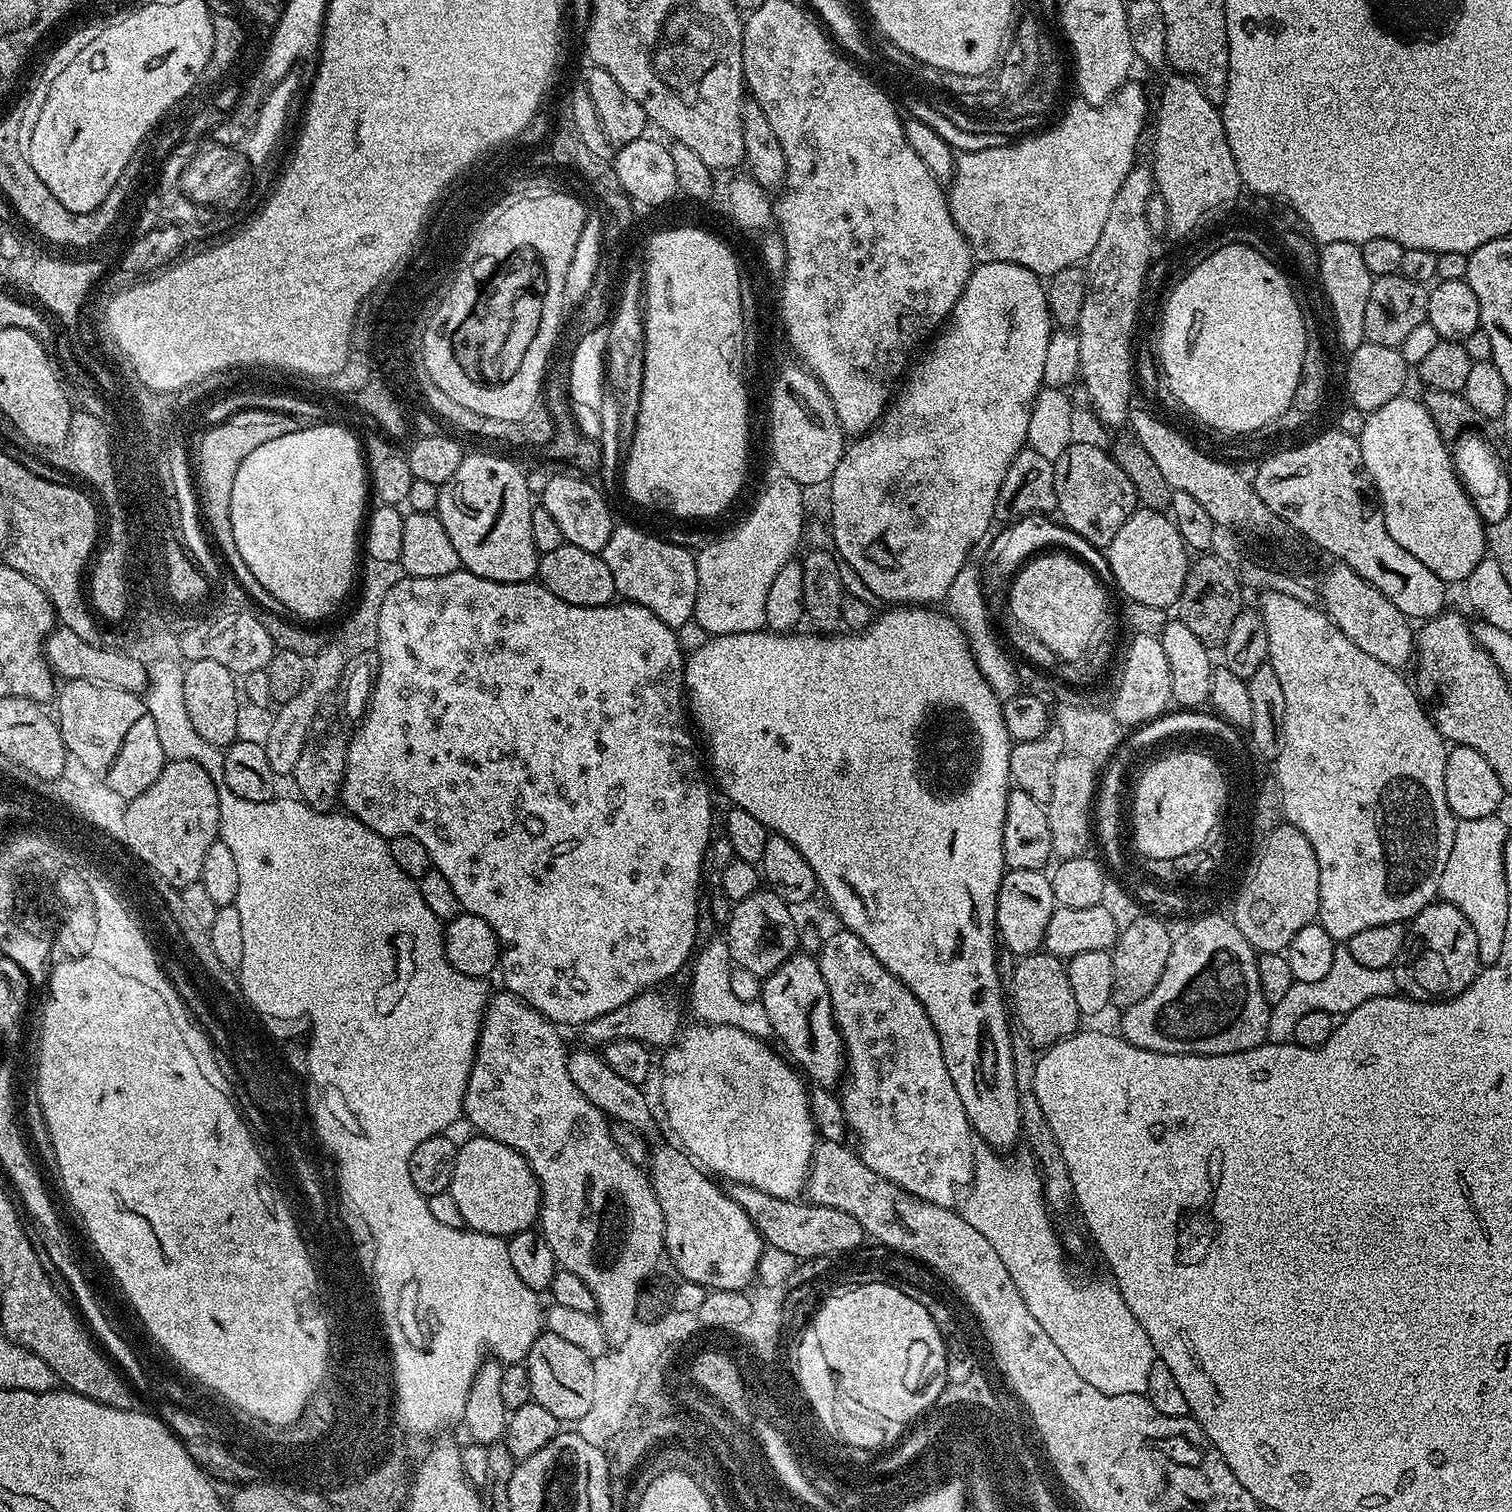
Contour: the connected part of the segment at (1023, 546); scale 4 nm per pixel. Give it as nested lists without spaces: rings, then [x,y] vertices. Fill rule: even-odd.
[[[1030,515],[1024,516],[1020,520],[1015,520],[1009,523],[992,542],[990,546],[990,552],[988,558],[990,564],[985,569],[984,577],[982,580],[984,586],[985,603],[991,609],[996,610],[1000,604],[1001,606],[1007,599],[1007,593],[1009,591],[1012,580],[1015,579],[1016,573],[1020,568],[1024,566],[1032,557],[1044,551],[1053,549],[1052,546],[1058,546],[1061,551],[1070,553],[1077,559],[1083,561],[1088,565],[1090,569],[1097,575],[1097,579],[1103,585],[1110,586],[1115,583],[1113,578],[1113,571],[1110,570],[1108,557],[1101,550],[1090,542],[1086,541],[1086,538],[1082,538],[1080,534],[1075,534],[1074,530],[1070,530],[1064,526],[1063,523],[1056,521],[1047,515]]]

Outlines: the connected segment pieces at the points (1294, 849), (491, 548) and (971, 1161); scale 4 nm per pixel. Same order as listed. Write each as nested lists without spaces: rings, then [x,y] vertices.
[[[1287,822],[1271,830],[1266,842],[1268,847],[1261,857],[1257,873],[1240,897],[1236,912],[1240,924],[1238,930],[1257,953],[1284,952],[1294,934],[1298,934],[1302,926],[1313,923],[1320,915],[1318,858],[1314,858],[1314,846],[1310,846],[1310,838]]]
[[[498,454],[486,455],[490,456],[465,455],[462,466],[454,470],[454,478],[439,485],[440,497],[435,515],[440,517],[442,526],[446,526],[446,534],[450,537],[454,550],[458,550],[463,571],[503,584],[523,584],[531,581],[538,572],[538,553],[528,521],[534,495],[527,488],[527,478],[518,465],[494,456]]]
[[[847,930],[839,931],[834,933],[833,936],[825,935],[823,937],[818,959],[820,962],[820,973],[826,982],[826,990],[830,990],[832,1013],[836,1019],[840,1037],[844,1039],[844,1054],[846,1057],[846,1083],[843,1085],[843,1088],[845,1087],[844,1096],[842,1092],[844,1117],[854,1140],[856,1136],[857,1142],[860,1143],[858,1151],[862,1162],[866,1162],[866,1166],[870,1166],[870,1170],[874,1170],[874,1174],[882,1174],[882,1178],[894,1182],[902,1191],[918,1197],[919,1200],[925,1200],[943,1208],[952,1208],[955,1205],[956,1195],[958,1195],[958,1200],[961,1193],[971,1185],[972,1171],[976,1165],[976,1148],[974,1143],[972,1144],[972,1140],[974,1141],[972,1124],[968,1120],[966,1110],[962,1106],[962,1098],[958,1098],[958,1090],[954,1090],[954,1082],[950,1078],[950,1070],[946,1070],[946,1062],[942,1054],[942,1042],[938,1038],[938,1034],[934,1030],[926,1010],[922,1006],[922,1002],[918,1002],[918,998],[912,991],[901,980],[894,978],[894,974],[890,974],[890,970],[886,970],[886,966],[882,966],[882,962],[878,962],[878,958],[874,958],[874,954],[870,954],[866,942],[862,942],[862,938],[858,934]]]

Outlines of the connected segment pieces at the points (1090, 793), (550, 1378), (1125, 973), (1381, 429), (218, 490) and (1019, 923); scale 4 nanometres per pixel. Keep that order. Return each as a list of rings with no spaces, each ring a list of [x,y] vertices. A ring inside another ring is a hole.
[[[1068,752],[1068,760],[1058,758],[1060,764],[1054,765],[1054,779],[1050,786],[1050,798],[1046,805],[1048,821],[1050,822],[1050,842],[1052,843],[1052,855],[1056,858],[1069,856],[1083,856],[1084,848],[1094,836],[1094,801],[1098,784],[1092,781],[1092,768],[1084,764],[1084,760],[1076,760],[1076,754]]]
[[[544,1330],[528,1351],[526,1363],[535,1403],[546,1406],[546,1410],[562,1422],[573,1422],[586,1414],[593,1401],[594,1364],[591,1357],[578,1350],[578,1346],[566,1342],[566,1338],[558,1338],[558,1334]]]
[[[1144,914],[1137,920],[1119,929],[1116,943],[1112,945],[1112,961],[1114,962],[1114,990],[1112,991],[1112,1004],[1123,1010],[1134,1006],[1134,1002],[1142,1002],[1154,986],[1158,986],[1158,978],[1162,978],[1162,970],[1166,970],[1166,961],[1170,958],[1170,950],[1174,939],[1165,921],[1156,914]]]
[[[1405,394],[1394,398],[1390,402],[1386,402],[1386,406],[1382,406],[1378,410],[1367,413],[1366,426],[1362,430],[1362,434],[1358,437],[1360,449],[1362,450],[1362,462],[1364,463],[1364,471],[1370,481],[1371,487],[1374,489],[1375,495],[1378,497],[1378,507],[1384,514],[1386,522],[1386,530],[1390,530],[1390,538],[1394,538],[1394,542],[1398,542],[1398,546],[1402,546],[1402,550],[1406,550],[1410,554],[1414,554],[1414,558],[1418,558],[1418,562],[1422,562],[1422,566],[1426,566],[1439,580],[1451,582],[1451,580],[1459,580],[1464,582],[1468,576],[1478,566],[1480,560],[1486,556],[1486,541],[1484,538],[1484,522],[1480,518],[1477,505],[1470,497],[1464,493],[1464,488],[1460,485],[1460,480],[1456,477],[1456,472],[1452,469],[1452,456],[1449,445],[1445,444],[1442,437],[1438,434],[1438,426],[1434,426],[1434,418],[1430,418],[1430,414],[1426,410],[1426,406],[1422,402],[1412,404],[1411,395]]]
[[[256,407],[239,412],[233,420],[223,423],[223,430],[212,432],[212,436],[204,440],[204,456],[200,456],[200,484],[204,484],[204,498],[198,502],[198,507],[200,512],[208,508],[202,520],[204,524],[212,520],[212,523],[206,526],[209,533],[216,529],[216,524],[228,524],[232,476],[238,476],[238,466],[242,466],[242,462],[250,458],[250,454],[254,454],[258,446],[263,446],[266,442],[274,442],[274,438],[282,438],[282,434],[288,431],[285,425],[257,426],[262,415],[264,415],[263,409]]]
[[[1008,868],[996,895],[996,930],[999,943],[1003,947],[1005,944],[1016,958],[1041,951],[1046,922],[1050,922],[1057,906],[1051,879],[1043,871]]]

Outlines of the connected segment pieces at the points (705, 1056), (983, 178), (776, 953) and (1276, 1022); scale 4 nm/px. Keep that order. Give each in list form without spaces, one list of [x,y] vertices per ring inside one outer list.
[[[701,1022],[693,1023],[693,1025],[693,1028],[685,1027],[678,1037],[678,1043],[663,1053],[663,1055],[665,1054],[664,1077],[660,1080],[660,1096],[664,1099],[664,1112],[668,1115],[668,1124],[672,1127],[673,1134],[680,1139],[678,1141],[679,1147],[709,1173],[715,1174],[717,1177],[725,1176],[725,1181],[745,1184],[748,1188],[762,1190],[766,1194],[774,1194],[774,1198],[796,1200],[799,1197],[799,1192],[801,1195],[805,1191],[808,1183],[808,1171],[812,1165],[812,1152],[818,1143],[816,1124],[812,1121],[810,1088],[805,1077],[779,1051],[776,1053],[772,1049],[768,1045],[767,1039],[751,1036],[745,1030],[735,1029],[730,1025],[711,1025]]]
[[[1135,82],[1123,84],[1105,104],[1088,104],[1086,101],[1076,98],[1064,112],[1064,117],[1053,126],[1049,132],[1040,132],[1029,140],[1017,139],[1010,146],[1002,146],[1002,150],[974,150],[973,152],[961,152],[956,157],[956,172],[952,175],[950,187],[947,189],[948,209],[952,212],[954,222],[962,234],[967,238],[968,245],[972,248],[972,255],[979,263],[986,262],[1014,262],[1026,270],[1030,270],[1035,276],[1049,278],[1060,270],[1074,267],[1087,261],[1089,254],[1098,246],[1098,238],[1102,234],[1102,226],[1106,226],[1106,218],[1110,215],[1110,202],[1114,202],[1114,194],[1126,182],[1126,174],[1130,174],[1132,168],[1137,167],[1136,147],[1140,144],[1140,135],[1144,132],[1144,119],[1149,119],[1148,96],[1144,88]]]
[[[761,890],[750,894],[750,898],[735,901],[726,921],[726,941],[733,965],[761,978],[776,972],[798,948],[798,923],[792,912],[789,904],[770,890]]]
[[[1347,946],[1337,947],[1334,963],[1331,964],[1326,978],[1318,982],[1294,982],[1290,991],[1283,996],[1282,1002],[1271,1005],[1268,1014],[1268,1040],[1273,1044],[1291,1041],[1294,1025],[1304,1015],[1310,1014],[1310,1010],[1326,1010],[1331,1012],[1333,1017],[1340,1018],[1362,1006],[1362,1002],[1370,1002],[1370,998],[1395,996],[1397,992],[1396,974],[1391,967],[1370,969],[1352,957]]]

